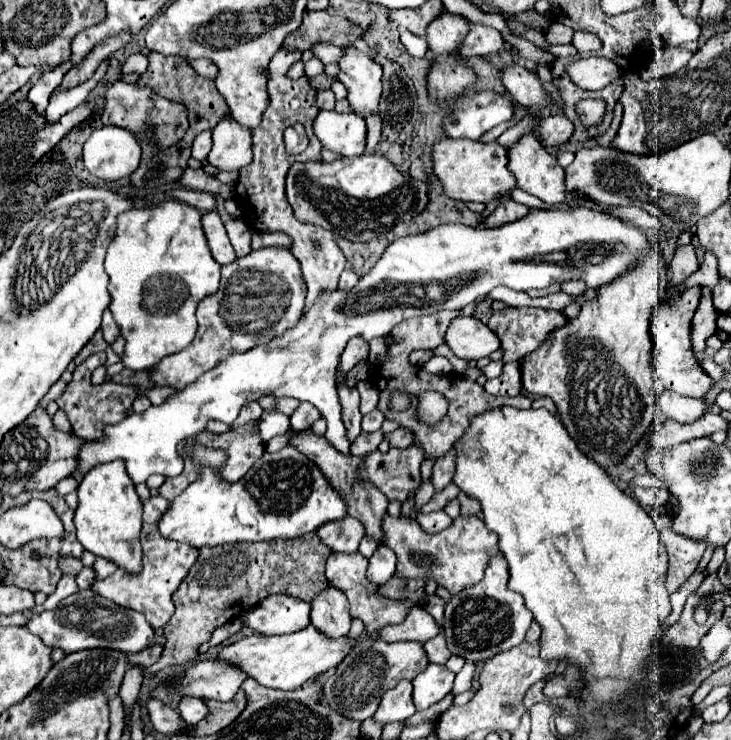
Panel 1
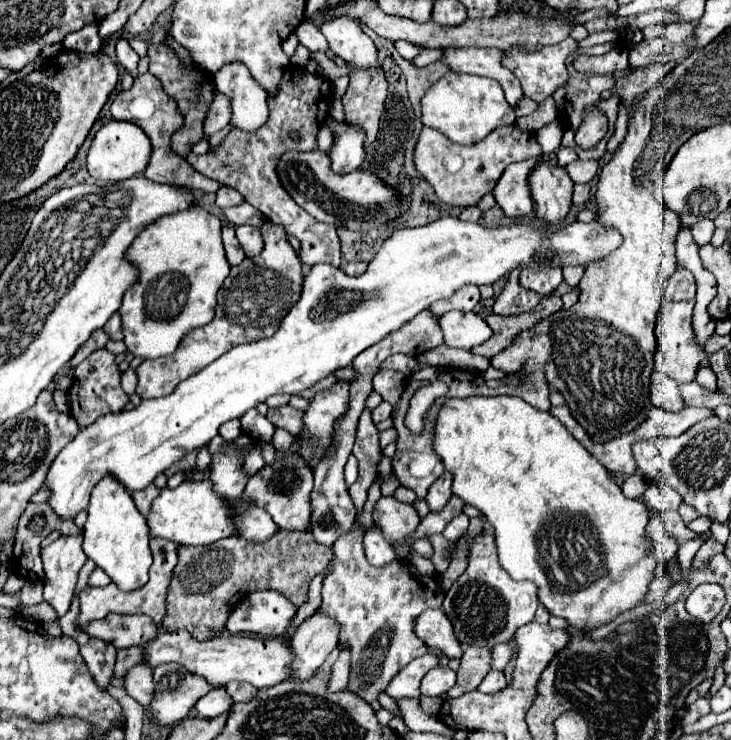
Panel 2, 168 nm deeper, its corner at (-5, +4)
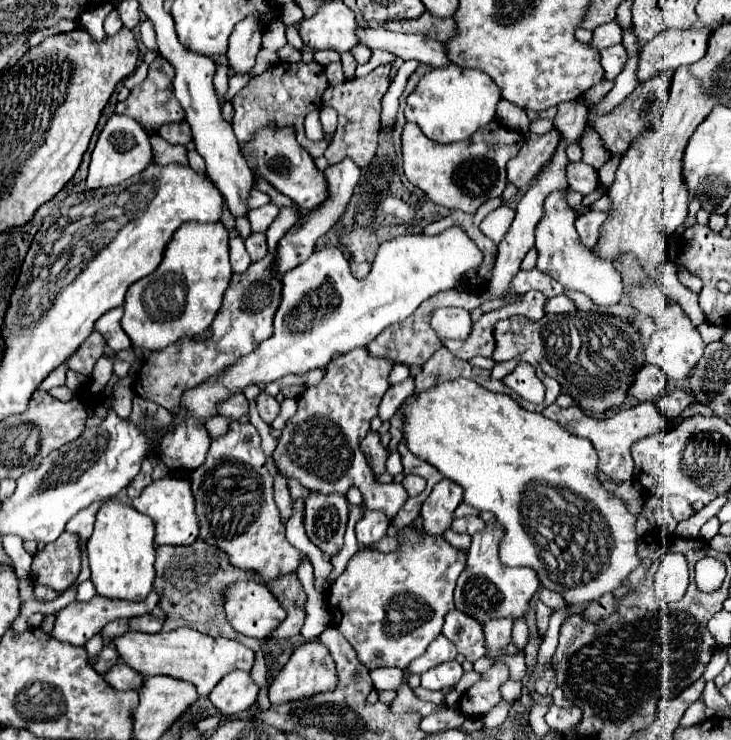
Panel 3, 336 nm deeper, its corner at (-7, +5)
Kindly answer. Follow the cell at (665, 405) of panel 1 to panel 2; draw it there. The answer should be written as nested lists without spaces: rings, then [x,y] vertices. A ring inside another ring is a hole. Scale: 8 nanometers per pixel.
[[[652,372],[650,376],[650,402],[652,406],[660,406],[670,412],[678,412],[680,408],[684,408],[676,382],[660,372]]]

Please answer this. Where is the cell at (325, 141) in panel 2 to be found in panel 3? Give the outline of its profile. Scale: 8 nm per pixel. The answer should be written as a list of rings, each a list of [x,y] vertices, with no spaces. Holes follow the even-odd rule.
[[[312,111],[310,115],[306,115],[306,137],[312,141],[320,141],[324,139],[324,131],[322,131],[322,123],[318,117],[318,111]]]

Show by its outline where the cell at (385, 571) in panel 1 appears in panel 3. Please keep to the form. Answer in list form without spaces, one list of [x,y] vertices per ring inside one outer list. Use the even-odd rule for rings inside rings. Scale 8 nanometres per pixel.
[[[366,511],[364,517],[356,523],[356,539],[364,547],[372,547],[378,543],[390,527],[390,519],[382,515],[382,511]]]

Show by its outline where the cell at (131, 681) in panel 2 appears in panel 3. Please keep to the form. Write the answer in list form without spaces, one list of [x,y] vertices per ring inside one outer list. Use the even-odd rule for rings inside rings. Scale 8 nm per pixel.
[[[124,663],[114,665],[104,675],[104,679],[106,679],[106,683],[110,683],[110,687],[114,687],[118,691],[140,691],[140,687],[144,685],[144,675],[140,675],[132,667],[126,667]]]

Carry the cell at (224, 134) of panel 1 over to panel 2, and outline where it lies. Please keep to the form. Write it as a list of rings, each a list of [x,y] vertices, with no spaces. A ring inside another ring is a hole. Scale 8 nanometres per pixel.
[[[232,62],[226,64],[220,72],[214,74],[216,88],[226,94],[232,102],[232,126],[252,132],[258,130],[268,118],[266,92],[252,80],[252,74],[244,64]]]

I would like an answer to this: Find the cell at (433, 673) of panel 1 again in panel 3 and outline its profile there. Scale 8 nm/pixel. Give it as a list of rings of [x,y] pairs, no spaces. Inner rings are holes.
[[[450,661],[450,663],[440,663],[438,667],[434,667],[434,671],[426,671],[426,675],[422,675],[422,687],[430,689],[430,691],[440,691],[446,687],[454,687],[462,677],[462,667],[458,661]]]

